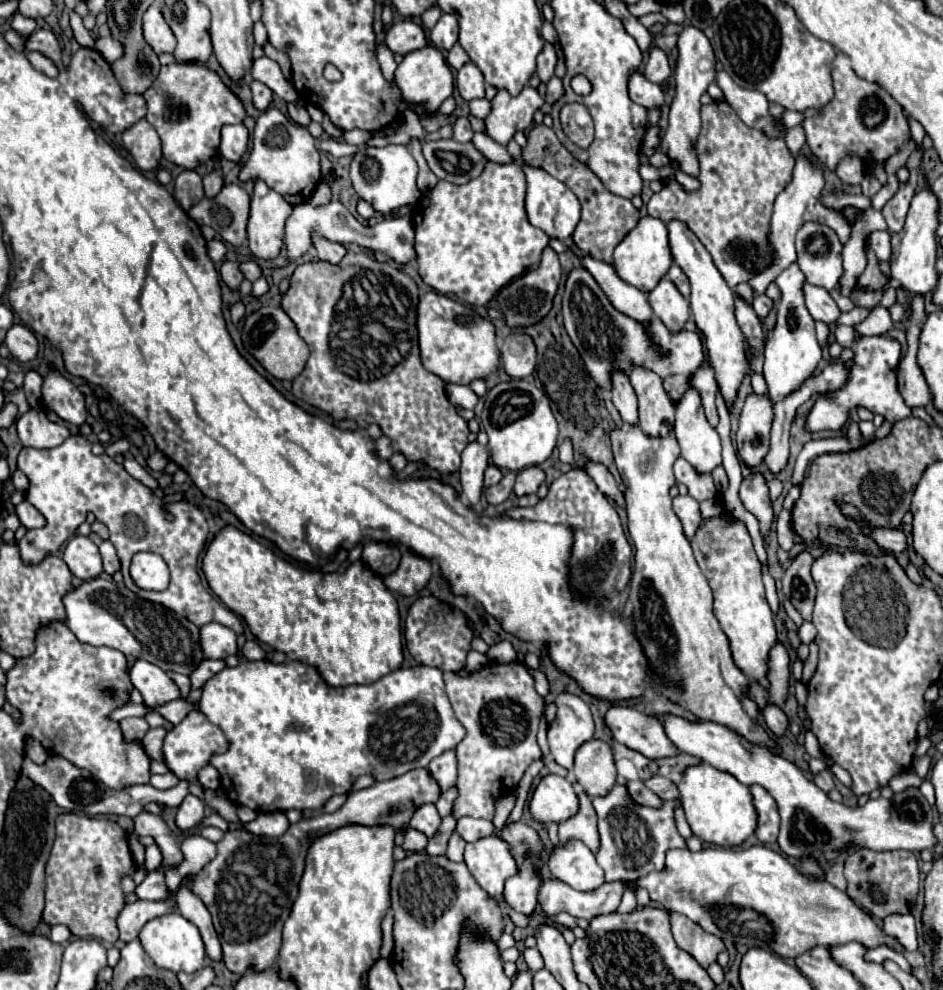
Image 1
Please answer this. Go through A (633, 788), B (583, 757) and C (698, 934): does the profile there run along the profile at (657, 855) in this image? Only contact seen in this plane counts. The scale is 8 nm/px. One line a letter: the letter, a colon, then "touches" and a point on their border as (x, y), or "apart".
A: touches (638, 803)
B: touches (603, 794)
C: apart

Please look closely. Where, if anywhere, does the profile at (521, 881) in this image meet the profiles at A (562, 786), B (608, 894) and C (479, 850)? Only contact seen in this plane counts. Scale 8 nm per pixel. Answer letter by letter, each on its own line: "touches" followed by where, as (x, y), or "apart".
A: apart
B: touches (539, 881)
C: touches (505, 880)

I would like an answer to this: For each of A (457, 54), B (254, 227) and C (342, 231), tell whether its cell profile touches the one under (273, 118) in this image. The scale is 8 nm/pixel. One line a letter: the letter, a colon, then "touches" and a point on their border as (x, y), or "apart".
A: apart
B: touches (274, 190)
C: touches (300, 203)

